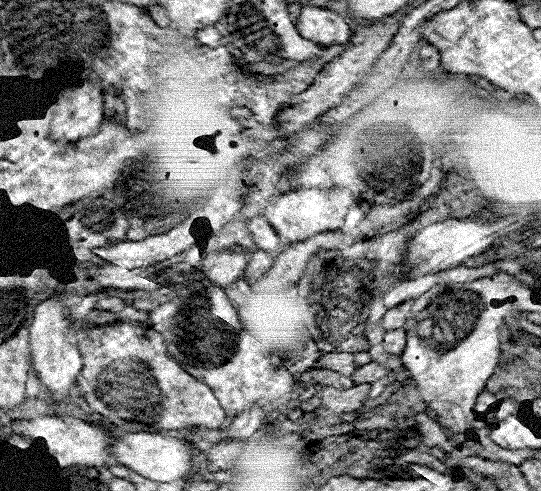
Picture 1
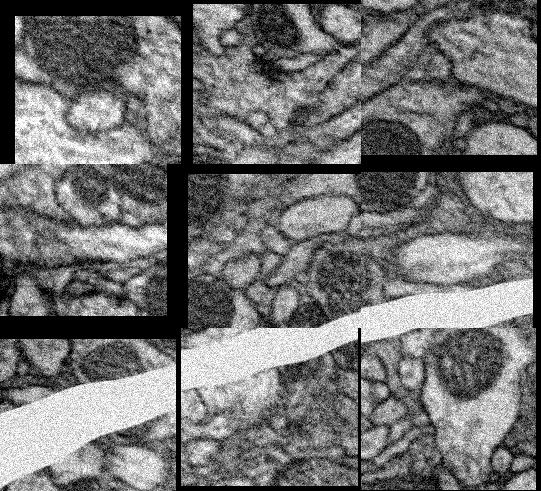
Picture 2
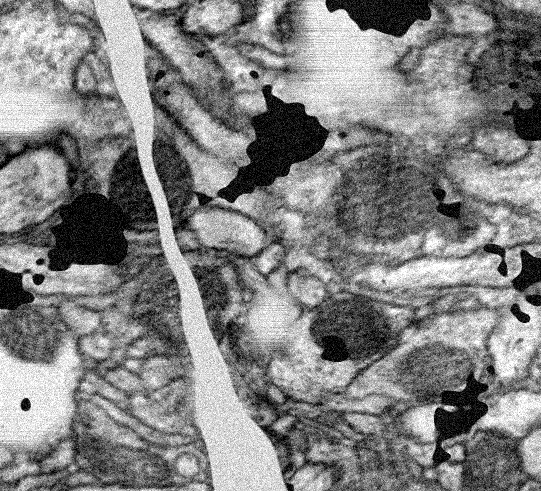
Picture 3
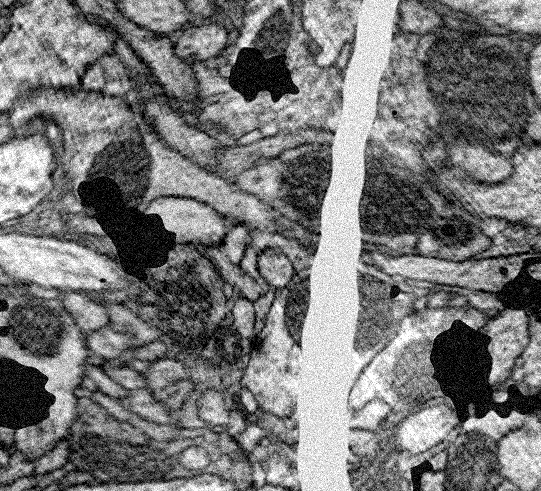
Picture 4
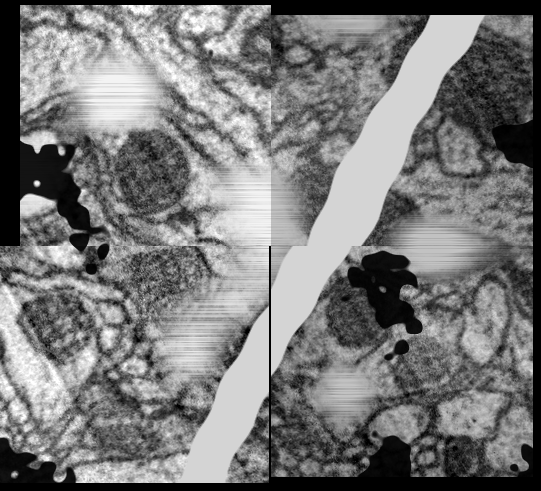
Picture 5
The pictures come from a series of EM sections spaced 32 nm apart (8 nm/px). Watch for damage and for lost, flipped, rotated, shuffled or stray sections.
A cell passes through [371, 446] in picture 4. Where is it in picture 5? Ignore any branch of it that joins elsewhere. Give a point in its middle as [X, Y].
[341, 426]

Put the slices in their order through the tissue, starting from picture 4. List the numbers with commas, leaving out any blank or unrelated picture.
4, 3, 2, 1, 5

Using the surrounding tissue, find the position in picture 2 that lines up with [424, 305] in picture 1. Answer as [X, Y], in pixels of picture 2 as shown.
[443, 340]

